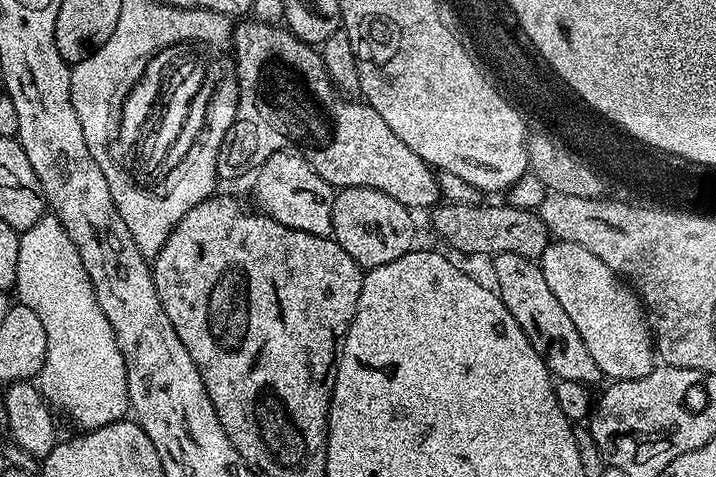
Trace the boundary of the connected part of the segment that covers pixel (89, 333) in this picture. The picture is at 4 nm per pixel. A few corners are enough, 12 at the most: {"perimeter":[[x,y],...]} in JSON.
{"perimeter":[[56,216],[21,233],[19,303],[46,329],[45,400],[129,415],[122,350]]}

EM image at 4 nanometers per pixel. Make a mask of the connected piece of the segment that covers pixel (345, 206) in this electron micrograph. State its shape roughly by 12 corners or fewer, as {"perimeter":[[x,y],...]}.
{"perimeter":[[373,188],[332,198],[332,234],[361,269],[413,251],[416,224]]}

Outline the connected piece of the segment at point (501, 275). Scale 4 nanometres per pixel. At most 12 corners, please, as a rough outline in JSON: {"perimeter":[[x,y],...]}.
{"perimeter":[[536,260],[491,261],[500,301],[557,381],[602,380]]}

